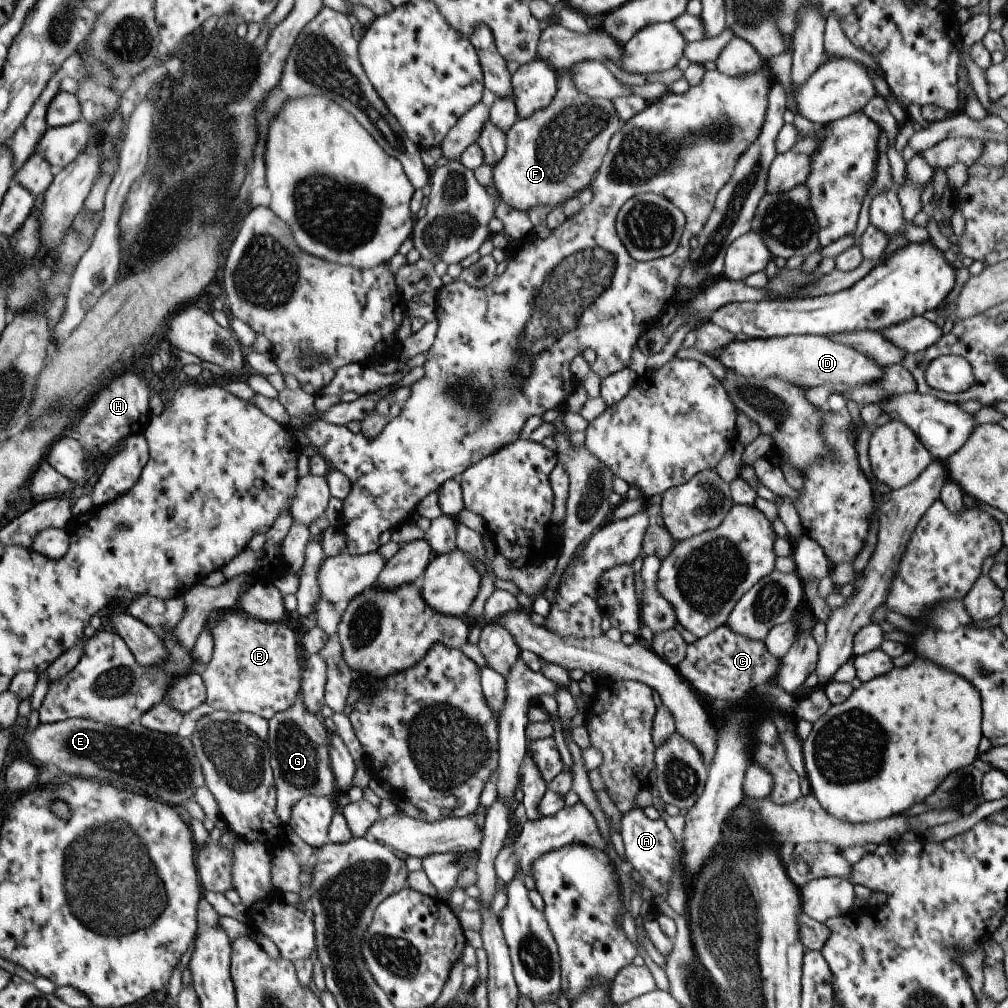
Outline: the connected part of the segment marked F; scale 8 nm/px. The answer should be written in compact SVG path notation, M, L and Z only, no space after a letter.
M571 70L558 73L553 99L528 118L518 119L505 136L505 151L493 166L493 187L497 195L519 212L535 204L557 205L589 187L595 177L611 136L617 132L619 118L609 101L579 94L571 82Z

